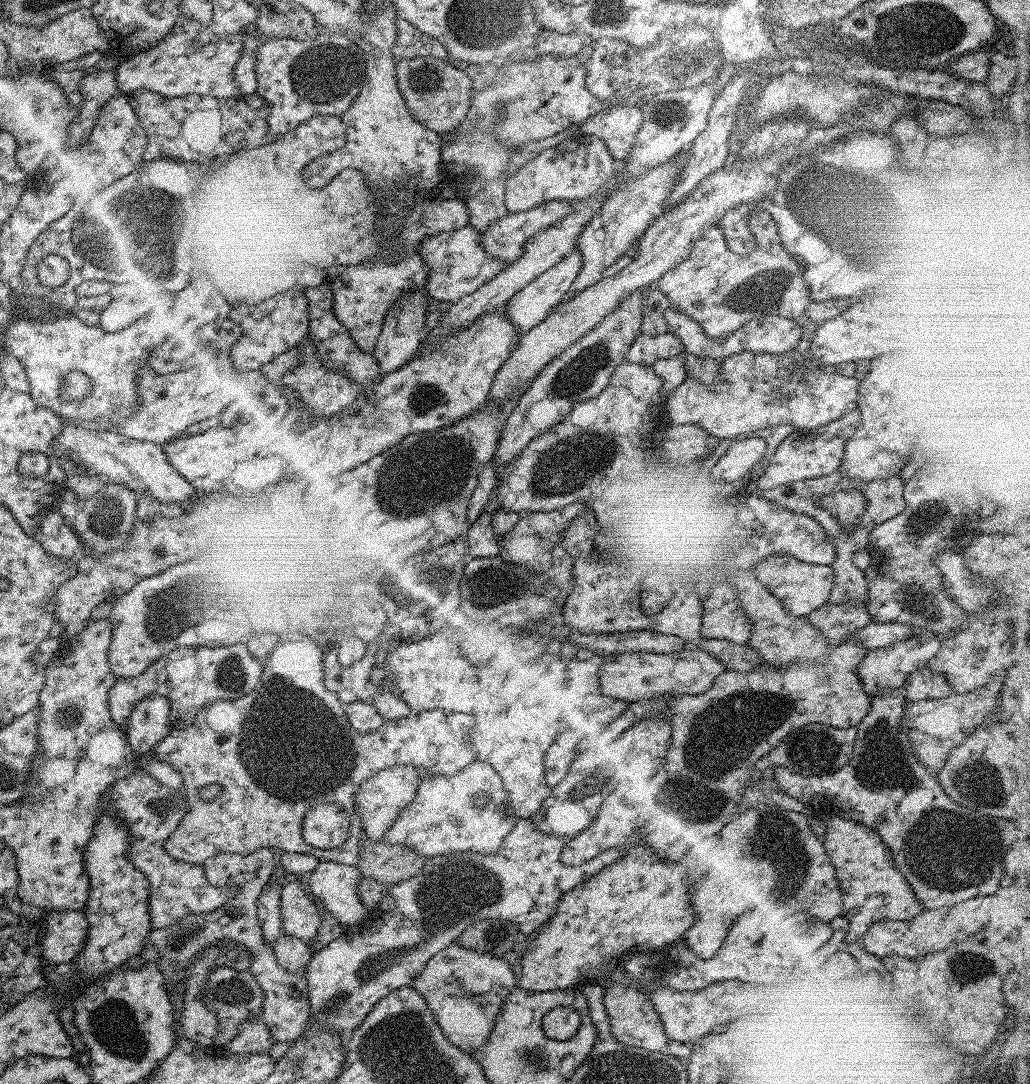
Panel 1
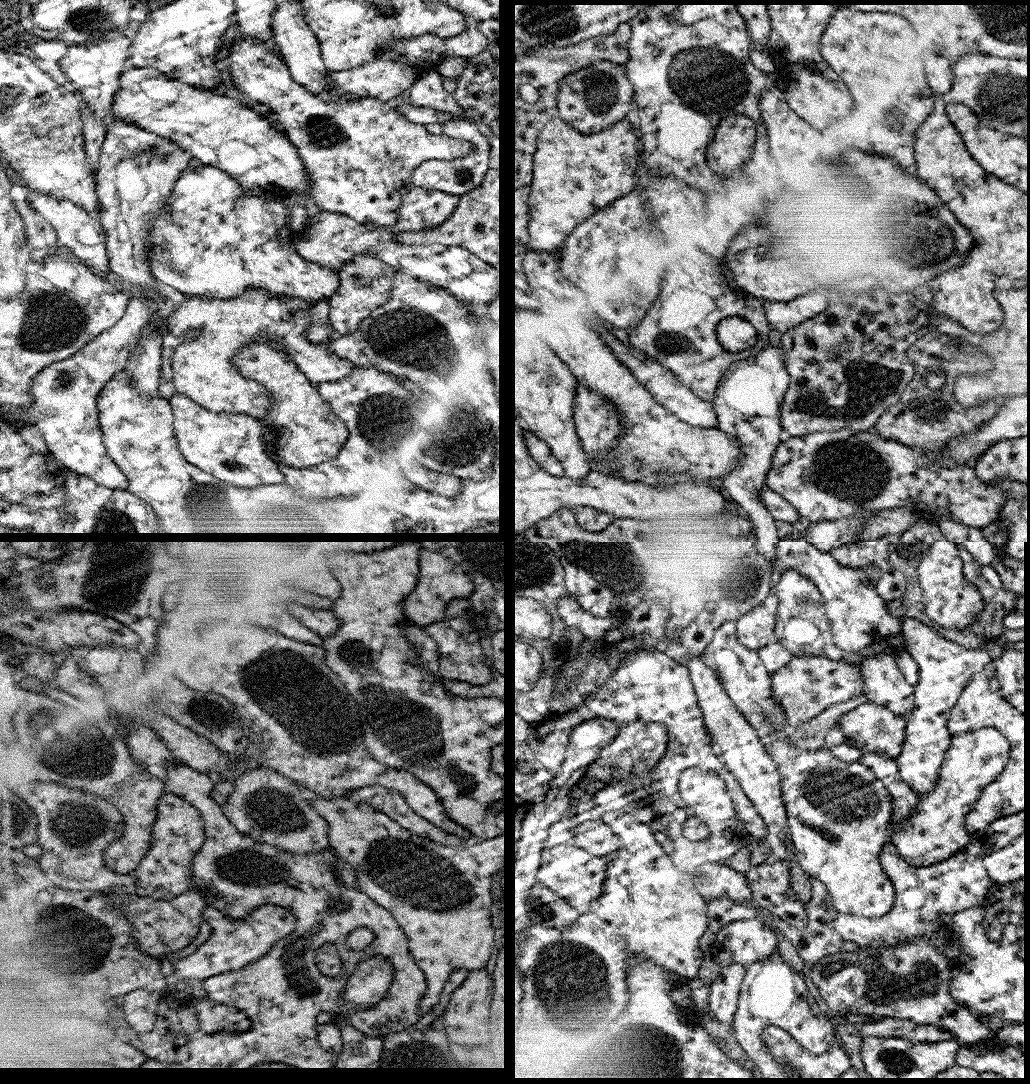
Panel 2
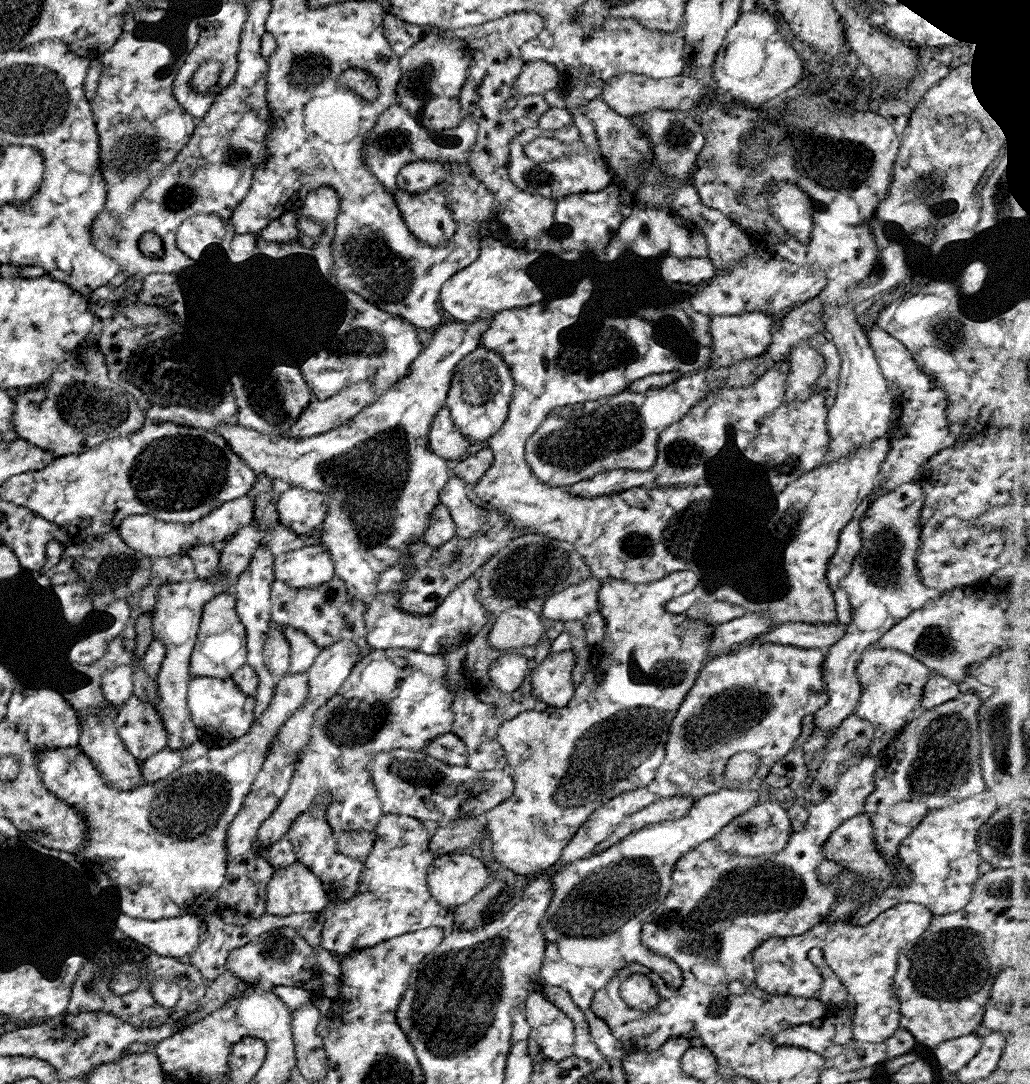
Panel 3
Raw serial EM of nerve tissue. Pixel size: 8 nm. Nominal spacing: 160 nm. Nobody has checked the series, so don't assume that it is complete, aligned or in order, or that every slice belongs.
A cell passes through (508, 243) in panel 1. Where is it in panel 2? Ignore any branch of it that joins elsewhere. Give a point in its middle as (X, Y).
(420, 210)

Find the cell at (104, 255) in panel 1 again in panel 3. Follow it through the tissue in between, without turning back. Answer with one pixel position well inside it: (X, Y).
(210, 176)

